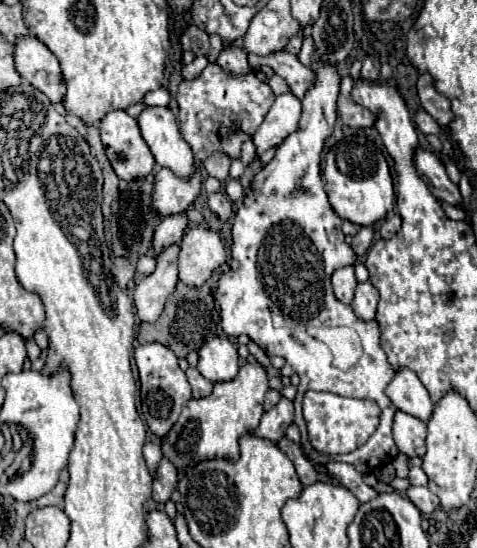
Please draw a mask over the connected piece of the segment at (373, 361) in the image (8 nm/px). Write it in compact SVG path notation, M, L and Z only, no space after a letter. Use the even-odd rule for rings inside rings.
M303 38L303 48L297 58L315 72L317 84L301 102L303 114L299 128L285 138L285 142L277 148L275 158L253 178L251 188L243 198L243 208L235 214L233 258L239 262L239 270L219 278L215 300L221 308L221 328L229 338L247 334L269 358L283 356L299 374L301 384L297 386L293 404L295 424L301 430L301 448L305 456L313 464L325 466L329 462L347 462L355 466L357 472L371 474L399 454L391 436L393 414L397 408L385 396L385 388L395 372L379 346L377 322L373 320L367 324L359 320L353 308L339 302L331 290L331 274L337 268L355 264L357 256L351 246L345 244L345 236L341 232L343 220L335 214L327 200L319 166L323 142L333 132L337 118L339 74L335 66L313 64L313 52L313 38ZM315 338L327 344L329 354L315 354ZM307 390L377 400L381 408L379 430L365 442L365 446L361 446L361 450L339 456L319 454L307 440L307 428L301 414L301 400Z

